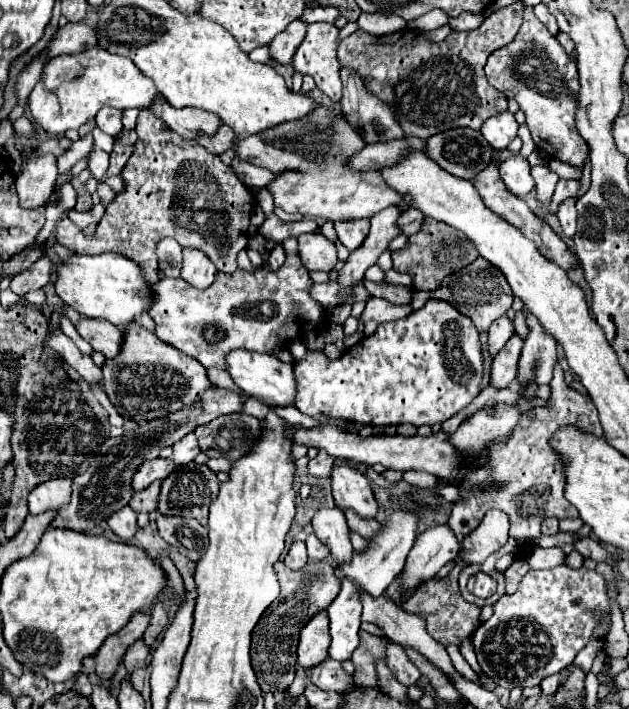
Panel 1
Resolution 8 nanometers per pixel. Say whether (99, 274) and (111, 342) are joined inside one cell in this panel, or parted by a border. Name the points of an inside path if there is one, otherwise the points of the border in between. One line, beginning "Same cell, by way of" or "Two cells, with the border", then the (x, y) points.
Two cells, with the border (83, 318), (106, 320), (110, 321), (111, 324), (124, 328)

